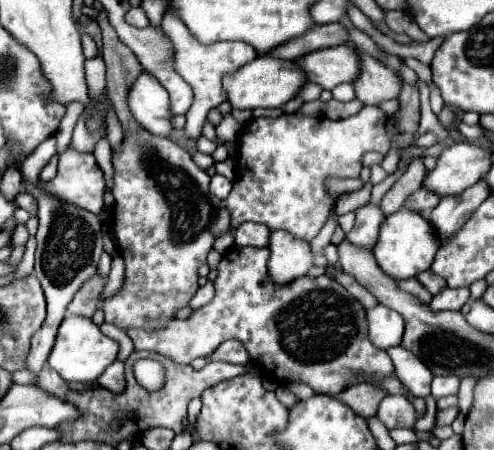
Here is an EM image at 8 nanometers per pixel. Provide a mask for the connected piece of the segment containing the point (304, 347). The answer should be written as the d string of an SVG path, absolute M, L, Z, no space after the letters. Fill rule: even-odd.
M233 246L229 252L223 254L223 258L221 258L221 262L219 262L217 278L215 278L215 282L213 282L213 284L215 284L215 296L213 296L213 300L211 300L209 304L205 304L205 306L201 306L201 308L197 308L197 310L193 310L191 316L189 316L187 320L175 320L175 318L173 318L173 320L169 320L163 328L153 328L153 330L145 330L145 328L127 328L127 336L133 340L135 350L157 352L157 354L161 354L161 356L167 356L167 358L179 362L179 364L191 364L195 358L211 356L211 354L217 350L217 346L219 346L221 342L225 342L225 340L229 340L229 338L235 338L235 340L239 340L239 342L245 346L245 350L249 352L251 360L253 360L257 366L261 366L265 374L269 374L271 378L275 378L275 380L279 380L279 382L301 380L301 382L309 384L309 386L313 388L313 392L317 392L317 394L339 394L339 392L343 392L349 384L357 384L357 382L361 382L361 380L371 382L371 378L381 378L381 376L393 374L395 368L393 368L393 362L391 362L389 354L387 354L385 350L375 348L375 346L371 344L371 340L367 338L367 320L365 320L365 310L363 310L363 306L361 306L361 304L359 304L339 282L335 282L335 280L331 280L331 278L327 278L327 276L319 276L319 278L305 278L305 276L301 276L301 278L293 280L293 282L287 284L287 286L279 286L279 284L273 284L271 278L269 278L269 274L267 274L267 260L269 260L269 250L267 250L267 248L251 248L251 246L241 248L241 246ZM357 374L363 374L363 378L357 380Z

